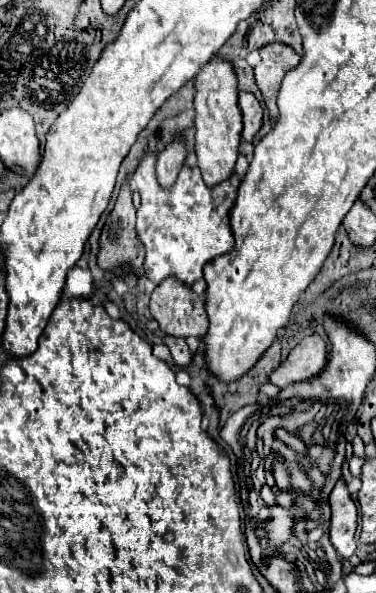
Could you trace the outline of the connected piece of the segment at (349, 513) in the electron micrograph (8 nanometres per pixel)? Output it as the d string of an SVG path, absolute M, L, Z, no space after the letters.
M340 479L330 493L332 523L330 523L330 541L336 547L338 555L348 559L356 551L356 527L358 527L358 507L352 501L346 483Z

